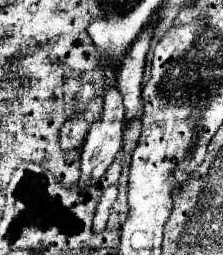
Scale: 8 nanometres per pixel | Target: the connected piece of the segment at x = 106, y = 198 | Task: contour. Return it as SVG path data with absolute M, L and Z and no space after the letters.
M110 185L110 187L106 187L106 189L102 191L102 195L100 195L100 199L98 199L96 215L94 215L94 229L96 229L96 231L100 231L100 229L106 227L108 213L110 213L110 209L112 209L112 203L114 203L116 195L118 195L118 189L116 189L114 185Z

